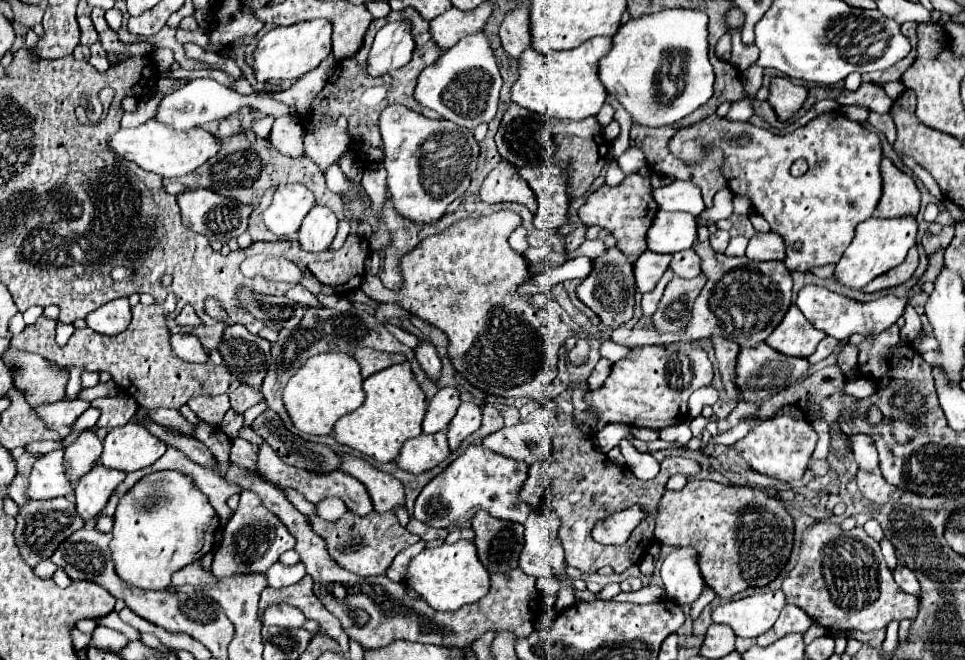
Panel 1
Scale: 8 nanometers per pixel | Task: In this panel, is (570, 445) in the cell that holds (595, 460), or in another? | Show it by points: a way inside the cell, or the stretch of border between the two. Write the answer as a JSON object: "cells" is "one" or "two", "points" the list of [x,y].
{"cells":"one","points":[[584,458]]}

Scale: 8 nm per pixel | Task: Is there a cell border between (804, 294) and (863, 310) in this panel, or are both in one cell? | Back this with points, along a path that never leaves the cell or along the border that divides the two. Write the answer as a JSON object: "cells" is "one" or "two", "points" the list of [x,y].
{"cells":"one","points":[[820,296]]}

